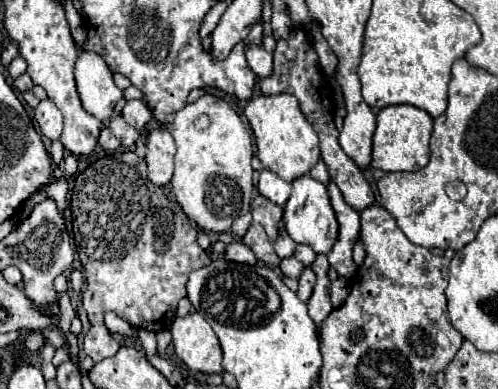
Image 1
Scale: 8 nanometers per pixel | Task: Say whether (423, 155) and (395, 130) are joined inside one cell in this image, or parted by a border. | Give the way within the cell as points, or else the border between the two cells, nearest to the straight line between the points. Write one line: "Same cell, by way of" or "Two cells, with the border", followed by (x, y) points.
Same cell, by way of (406, 146)

